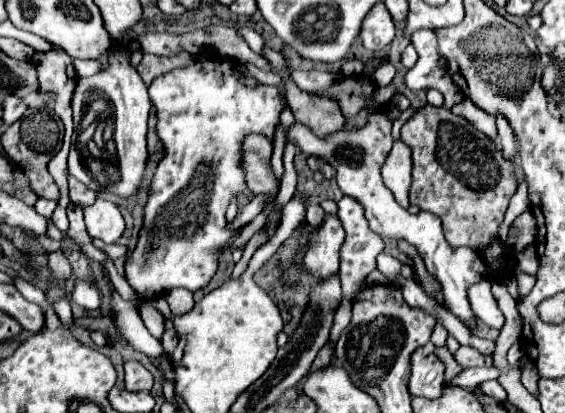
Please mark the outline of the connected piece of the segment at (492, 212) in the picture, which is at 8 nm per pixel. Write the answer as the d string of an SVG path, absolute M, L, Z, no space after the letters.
M424 106L404 126L402 140L412 150L412 186L410 204L432 212L442 220L444 238L452 248L466 246L478 254L486 266L486 280L504 278L514 272L516 252L498 240L498 228L512 194L518 188L516 168L510 160L496 158L480 146L476 128L448 108Z

